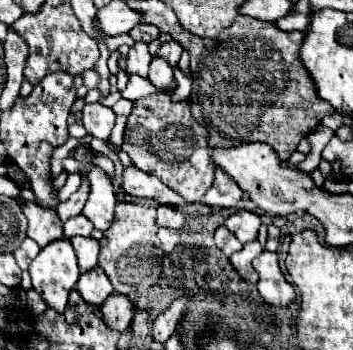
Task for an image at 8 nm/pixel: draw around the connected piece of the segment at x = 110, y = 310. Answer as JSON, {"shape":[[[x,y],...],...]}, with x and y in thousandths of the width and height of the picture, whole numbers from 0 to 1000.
{"shape":[[[317,837],[289,871],[283,889],[295,894],[295,923],[306,940],[317,946],[363,946],[368,923],[374,923],[374,866],[363,860],[357,843],[340,837]]]}

